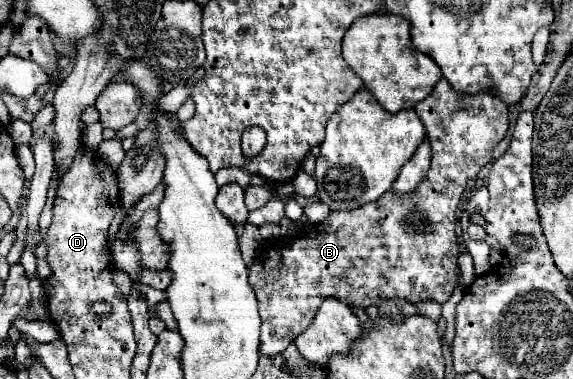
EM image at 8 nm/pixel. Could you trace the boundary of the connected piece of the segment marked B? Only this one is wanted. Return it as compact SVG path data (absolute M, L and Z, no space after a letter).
M442 77L434 91L414 105L414 111L420 115L420 121L426 127L428 143L432 147L432 163L426 177L412 193L394 195L388 191L372 205L368 203L354 211L332 211L324 223L300 231L298 239L264 243L262 253L250 267L250 285L258 297L258 309L262 317L262 353L282 353L294 341L294 337L310 325L316 309L328 295L362 307L368 307L378 297L402 297L412 303L420 299L434 299L444 303L452 295L454 285L458 283L458 237L454 233L456 207L468 181L474 179L480 169L492 161L494 147L506 135L508 105L502 103L500 97L496 97L492 91L476 95L456 93Z

